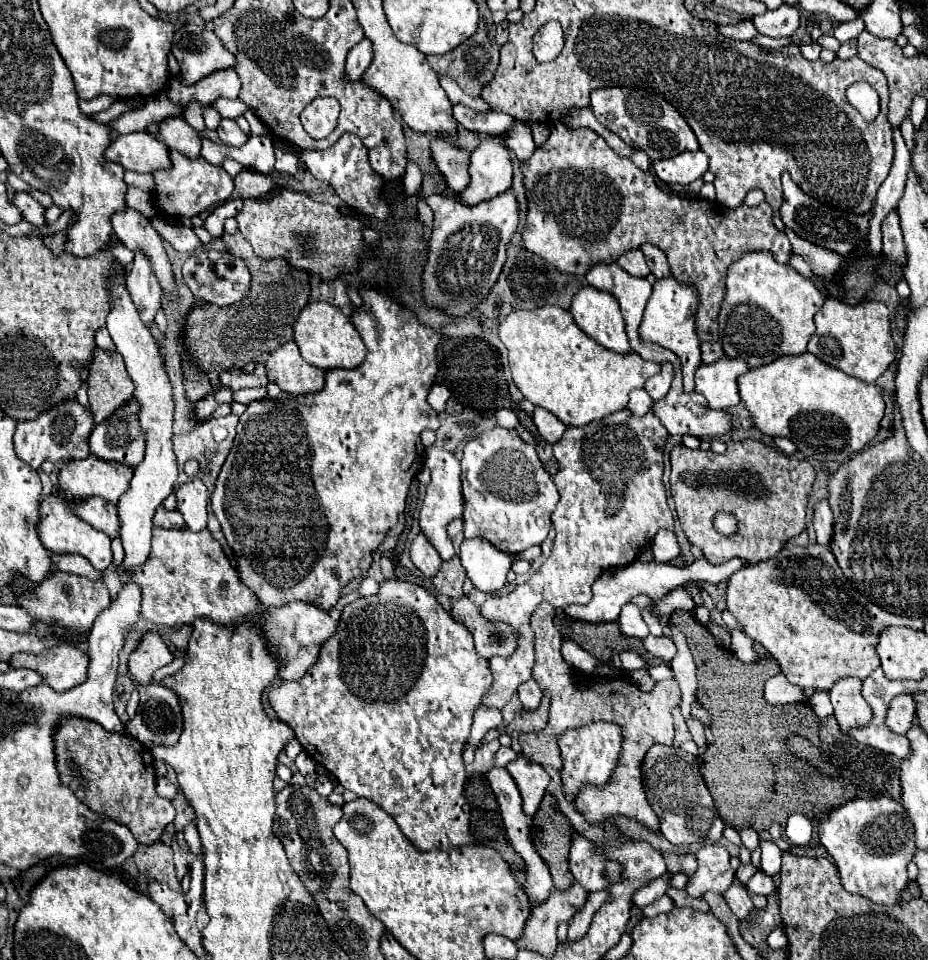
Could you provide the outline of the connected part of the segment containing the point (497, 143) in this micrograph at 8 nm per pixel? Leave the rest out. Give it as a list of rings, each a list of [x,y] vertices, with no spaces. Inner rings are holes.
[[[486,139],[476,151],[472,151],[470,183],[462,193],[458,193],[458,199],[462,205],[472,207],[508,191],[510,185],[512,163],[504,139]]]

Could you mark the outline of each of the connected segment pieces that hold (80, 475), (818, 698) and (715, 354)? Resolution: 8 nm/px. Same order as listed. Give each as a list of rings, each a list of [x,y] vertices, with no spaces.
[[[86,457],[86,459],[74,459],[74,461],[68,461],[60,473],[58,473],[58,493],[64,495],[66,501],[70,503],[78,503],[78,501],[84,501],[88,497],[102,497],[110,503],[118,503],[120,495],[128,491],[130,487],[130,479],[132,479],[132,469],[130,467],[124,467],[124,465],[116,465],[116,463],[106,463],[106,461],[100,461],[98,457]]]
[[[816,691],[812,697],[810,697],[810,705],[814,709],[814,713],[820,717],[820,719],[826,719],[830,717],[834,711],[832,711],[832,703],[830,703],[830,697],[826,691]]]
[[[702,343],[700,349],[702,349],[702,363],[712,363],[724,357],[720,343]]]

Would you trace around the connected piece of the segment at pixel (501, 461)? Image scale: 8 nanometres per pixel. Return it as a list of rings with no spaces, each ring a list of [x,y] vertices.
[[[494,427],[468,441],[462,455],[462,495],[464,495],[464,537],[484,537],[504,553],[516,555],[532,545],[540,545],[550,531],[550,515],[558,503],[558,489],[544,471],[538,453],[524,443],[514,429]]]

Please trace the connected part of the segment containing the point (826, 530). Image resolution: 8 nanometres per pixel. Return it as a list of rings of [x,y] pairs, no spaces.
[[[826,499],[818,501],[814,505],[814,529],[816,529],[816,535],[818,535],[818,543],[822,545],[830,545],[832,541],[832,511],[830,511],[830,505]]]

